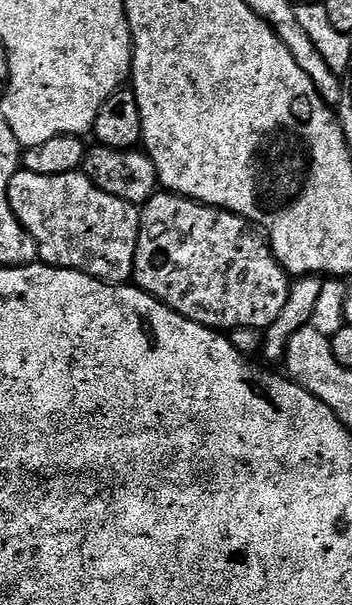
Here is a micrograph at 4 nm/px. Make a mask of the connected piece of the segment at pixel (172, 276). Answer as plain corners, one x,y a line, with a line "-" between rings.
166,191
156,192
142,206
133,281
138,288
144,289
149,296
156,297
161,304
168,305
182,317
216,331
268,329
284,310
292,284
288,273
271,254
271,246
265,243
250,221
230,213
228,209
200,205
188,197

